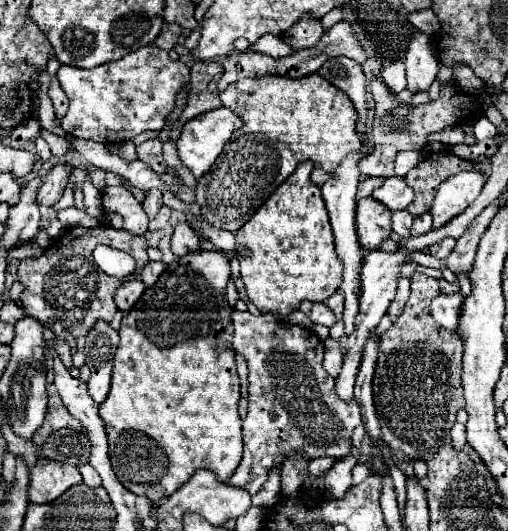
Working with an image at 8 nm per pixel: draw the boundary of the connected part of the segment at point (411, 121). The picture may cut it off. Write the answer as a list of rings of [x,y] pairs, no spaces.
[[[374,76],[370,82],[370,92],[376,102],[374,106],[374,122],[370,140],[374,140],[374,152],[360,160],[358,168],[364,176],[380,176],[388,178],[394,174],[394,158],[402,150],[424,150],[428,146],[428,136],[440,132],[448,126],[458,126],[466,122],[474,114],[474,96],[464,94],[454,82],[446,82],[440,86],[440,96],[428,104],[410,106],[400,104],[396,94],[384,84],[382,76]]]

